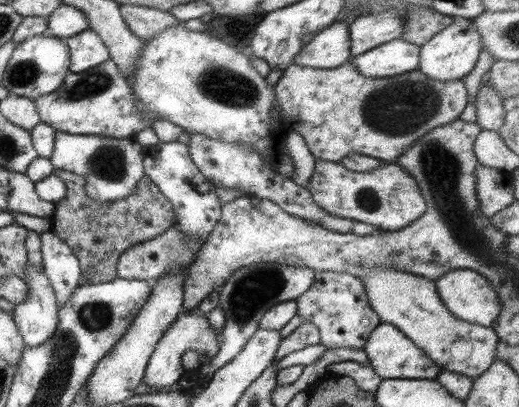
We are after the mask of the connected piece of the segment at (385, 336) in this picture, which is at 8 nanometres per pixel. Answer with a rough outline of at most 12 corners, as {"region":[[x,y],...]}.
{"region":[[390,324],[362,349],[381,379],[435,380],[440,367]]}

